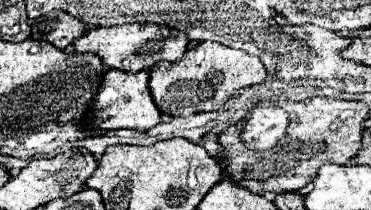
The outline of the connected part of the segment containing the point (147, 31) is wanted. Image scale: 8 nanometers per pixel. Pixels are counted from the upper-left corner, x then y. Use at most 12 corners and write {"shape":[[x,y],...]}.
{"shape":[[156,24],[92,28],[74,52],[106,68],[178,62],[184,32]]}

